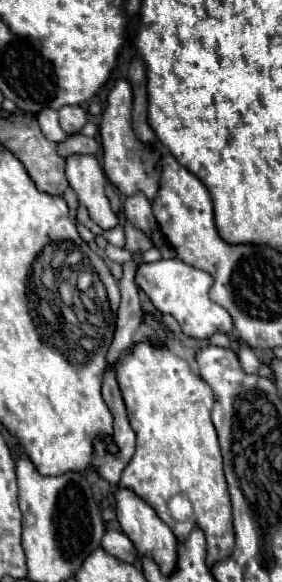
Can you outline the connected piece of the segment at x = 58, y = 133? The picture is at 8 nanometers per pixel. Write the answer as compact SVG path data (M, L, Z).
M43 109L43 111L37 115L37 119L39 119L39 127L41 127L43 135L45 135L49 141L61 143L61 141L65 141L67 137L71 137L71 135L67 135L67 133L59 127L57 111L53 111L53 109Z

